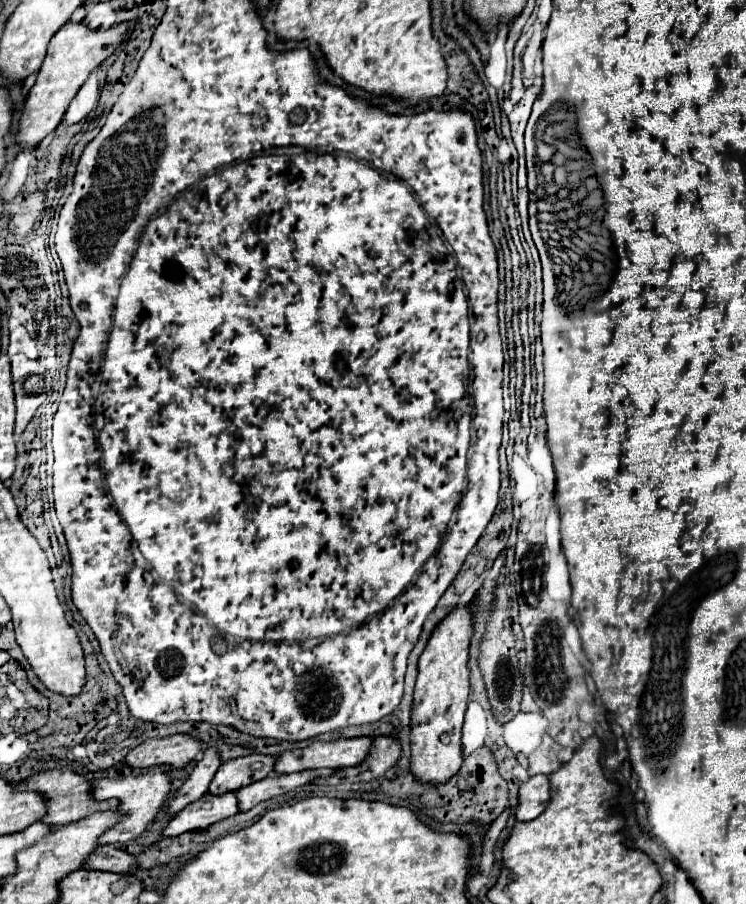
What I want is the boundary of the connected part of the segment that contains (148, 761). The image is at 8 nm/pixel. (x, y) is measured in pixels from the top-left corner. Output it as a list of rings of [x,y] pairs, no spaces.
[[[173,735],[163,739],[147,739],[139,747],[131,749],[125,757],[125,765],[133,769],[169,765],[173,769],[183,769],[191,763],[201,747],[189,739],[189,735]]]

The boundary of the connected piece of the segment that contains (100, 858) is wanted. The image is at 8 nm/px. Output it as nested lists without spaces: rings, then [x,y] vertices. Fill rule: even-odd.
[[[113,845],[97,847],[83,863],[83,869],[111,871],[111,873],[127,873],[133,867],[137,867],[137,859]]]

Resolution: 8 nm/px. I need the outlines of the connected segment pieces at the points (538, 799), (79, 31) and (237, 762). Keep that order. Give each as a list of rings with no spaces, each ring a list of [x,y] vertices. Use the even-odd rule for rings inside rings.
[[[533,775],[529,781],[519,783],[519,805],[515,809],[517,821],[531,821],[539,817],[549,803],[549,777]]]
[[[67,23],[63,29],[55,33],[47,47],[47,57],[43,61],[43,67],[37,75],[37,81],[33,89],[27,95],[23,115],[19,119],[19,131],[17,131],[17,145],[21,149],[37,147],[63,119],[71,99],[77,95],[81,85],[87,81],[89,73],[97,69],[125,39],[129,23],[121,23],[111,27],[109,31],[89,31],[85,23]]]
[[[249,755],[249,757],[227,761],[215,773],[209,793],[223,795],[229,791],[231,793],[239,791],[245,785],[251,785],[255,781],[261,781],[273,775],[273,765],[275,765],[275,757],[269,757],[269,755]]]

